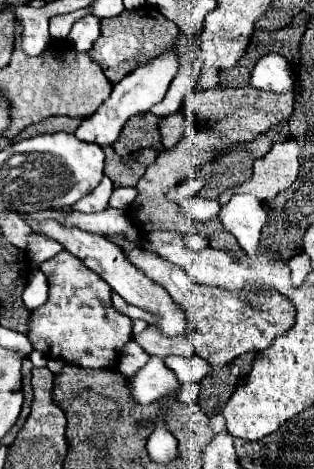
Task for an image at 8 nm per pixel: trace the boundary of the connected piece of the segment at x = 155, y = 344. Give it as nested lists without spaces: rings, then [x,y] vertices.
[[[148,325],[134,339],[150,355],[158,355],[158,357],[168,357],[168,355],[184,355],[184,357],[190,357],[190,355],[194,355],[192,341],[188,341],[188,337],[176,337],[176,339],[164,337],[152,325]]]

